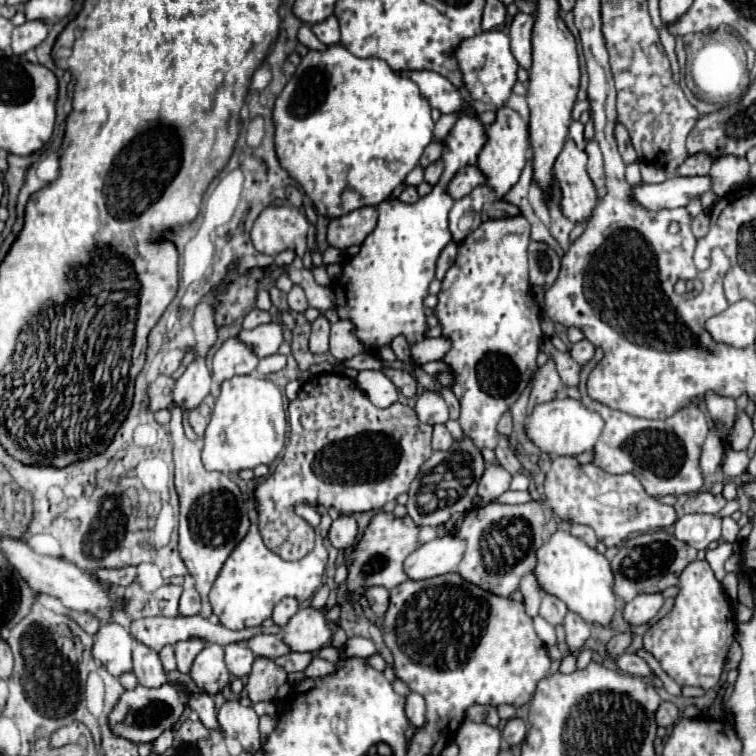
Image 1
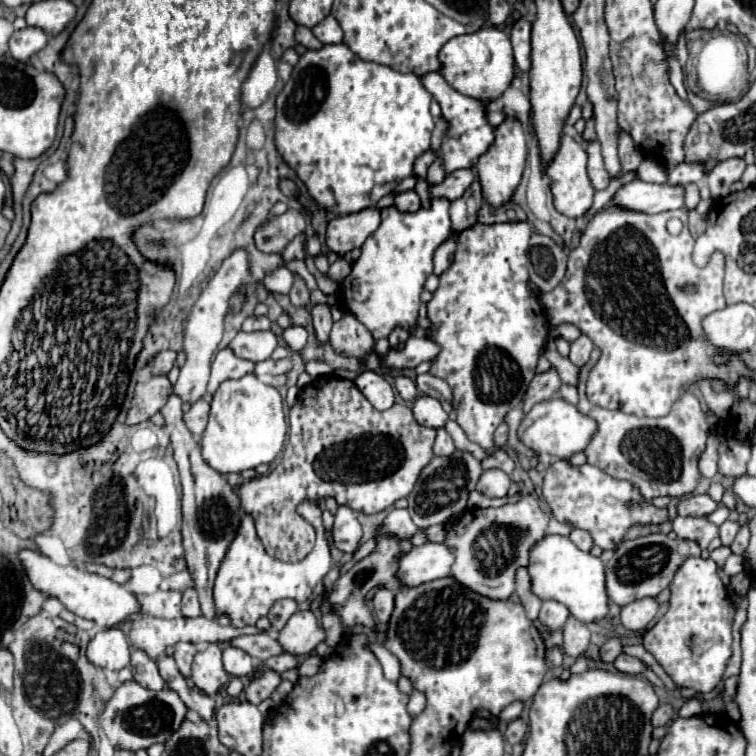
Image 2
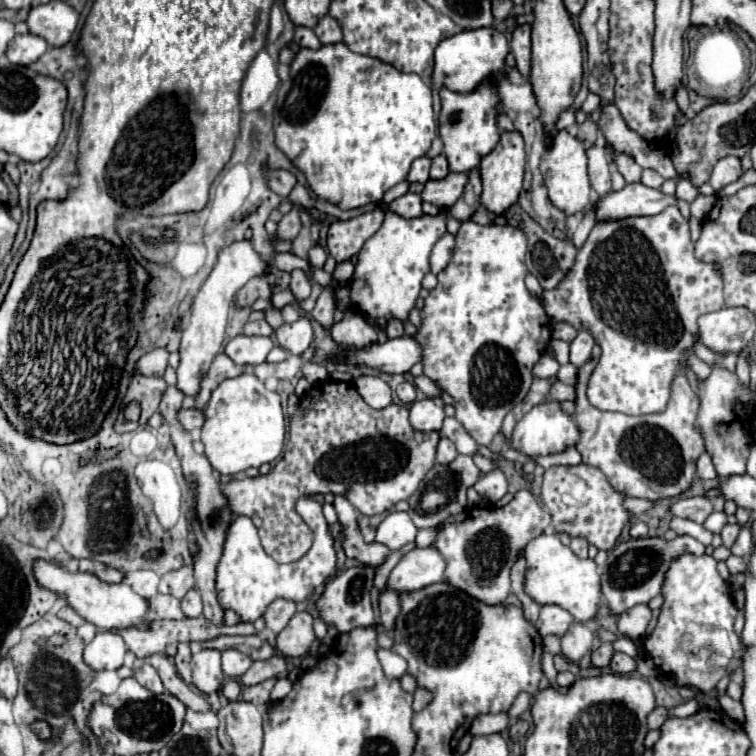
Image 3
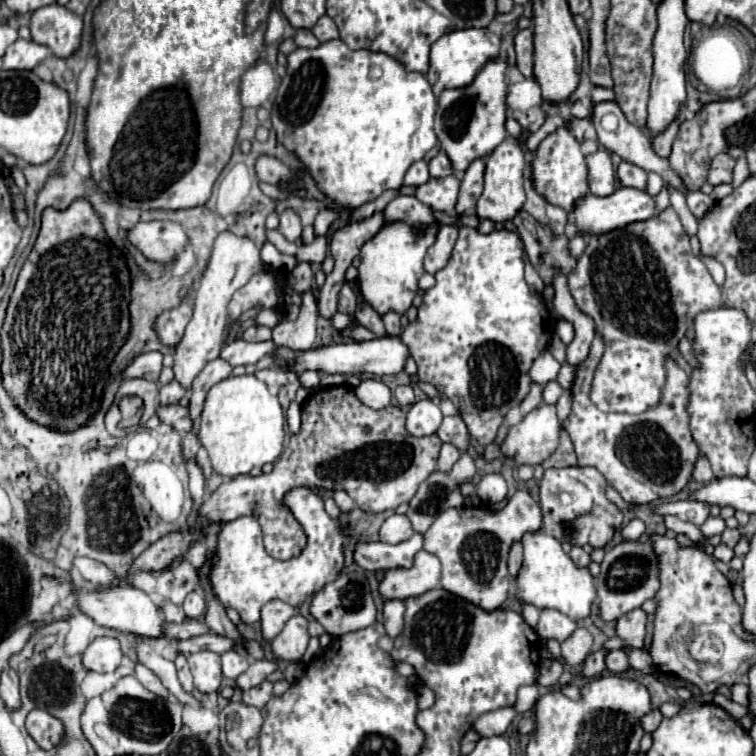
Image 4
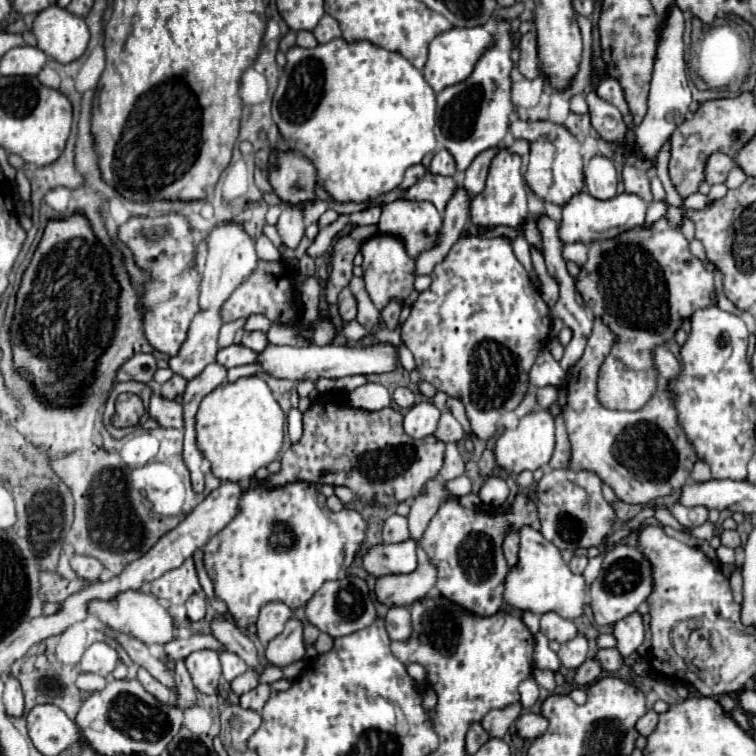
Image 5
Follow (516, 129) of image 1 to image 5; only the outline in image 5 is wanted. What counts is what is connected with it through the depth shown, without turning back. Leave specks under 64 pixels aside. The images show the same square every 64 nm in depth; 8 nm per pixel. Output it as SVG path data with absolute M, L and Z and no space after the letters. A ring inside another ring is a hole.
M500 146L498 154L490 164L484 192L478 194L470 204L470 220L476 226L494 228L502 224L510 228L520 228L526 216L528 216L528 208L526 208L526 190L524 190L524 178L522 178L522 160L506 146Z

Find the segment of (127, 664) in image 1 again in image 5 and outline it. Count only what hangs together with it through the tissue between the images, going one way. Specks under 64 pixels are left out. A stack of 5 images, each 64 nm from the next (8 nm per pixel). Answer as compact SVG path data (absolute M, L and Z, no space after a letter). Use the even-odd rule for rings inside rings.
M96 642L92 644L82 660L80 660L80 670L82 672L94 672L94 674L100 674L100 676L106 676L114 670L114 666L118 664L118 652L106 644L106 642Z

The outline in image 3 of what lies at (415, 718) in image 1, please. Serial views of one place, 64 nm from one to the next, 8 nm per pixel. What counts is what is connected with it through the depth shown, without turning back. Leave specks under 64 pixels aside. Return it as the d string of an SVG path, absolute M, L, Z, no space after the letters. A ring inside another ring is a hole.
M416 688L416 692L414 692L414 702L412 702L412 710L414 710L414 712L420 712L422 708L428 706L430 700L432 700L432 694L430 694L428 690Z

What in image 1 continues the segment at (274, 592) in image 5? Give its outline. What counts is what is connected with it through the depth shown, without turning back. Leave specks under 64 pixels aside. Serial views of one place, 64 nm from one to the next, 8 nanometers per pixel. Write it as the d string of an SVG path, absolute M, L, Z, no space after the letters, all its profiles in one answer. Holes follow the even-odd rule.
M248 499L248 507L250 510L249 518L252 520L250 532L246 534L246 538L234 548L234 552L230 554L230 558L226 560L220 576L216 578L212 592L210 592L210 602L214 608L214 614L220 618L220 624L224 624L230 630L242 630L248 626L260 626L264 620L268 620L272 616L274 606L282 600L282 598L298 598L298 602L306 602L314 596L314 592L322 586L324 580L324 570L326 570L326 562L328 562L328 552L322 544L322 536L318 532L318 524L320 524L320 514L314 506L310 504L298 504L296 506L296 514L302 516L316 532L316 540L314 540L314 548L312 552L308 552L302 560L298 562L268 562L268 548L262 542L260 536L258 513L256 503L253 499Z

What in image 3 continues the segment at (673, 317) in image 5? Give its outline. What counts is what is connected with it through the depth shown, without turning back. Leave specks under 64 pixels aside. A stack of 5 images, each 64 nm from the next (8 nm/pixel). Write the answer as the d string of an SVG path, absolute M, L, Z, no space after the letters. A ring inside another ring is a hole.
M670 206L664 214L656 216L598 220L578 250L568 276L554 290L542 294L542 304L552 324L568 322L574 328L588 330L602 348L602 356L588 382L588 400L592 406L632 416L656 414L664 412L672 380L688 366L686 354L698 342L696 320L706 312L724 308L722 274L714 270L714 264L702 264L694 258L688 220L676 206ZM674 220L680 224L678 230L670 228Z

